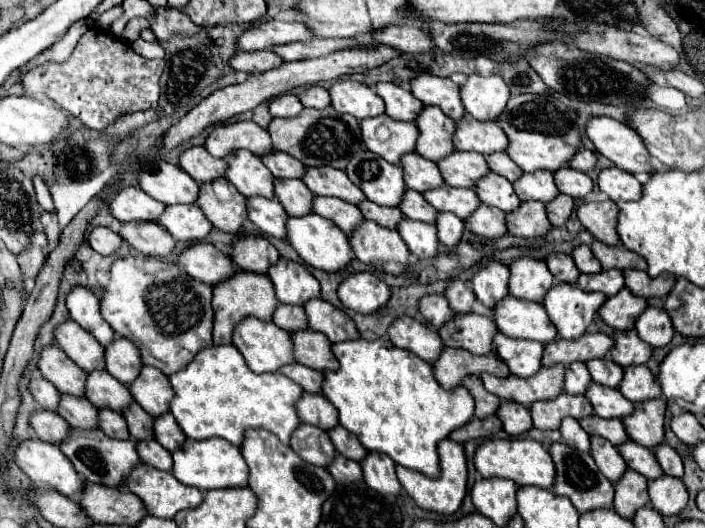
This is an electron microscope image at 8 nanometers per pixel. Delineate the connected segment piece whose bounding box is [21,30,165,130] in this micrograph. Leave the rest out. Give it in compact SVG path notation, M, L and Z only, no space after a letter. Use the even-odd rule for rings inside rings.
M87 30L65 62L47 62L33 68L23 76L21 86L25 96L47 96L63 110L77 116L85 126L103 130L125 112L155 108L163 66L165 60L145 60L135 54L127 42L115 36Z

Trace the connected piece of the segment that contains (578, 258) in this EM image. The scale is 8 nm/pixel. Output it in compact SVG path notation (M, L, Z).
M583 244L577 246L577 248L571 252L571 256L573 256L573 260L575 260L579 272L593 274L593 272L599 272L599 270L601 270L599 260L593 256L593 252L591 252L589 246L583 246Z

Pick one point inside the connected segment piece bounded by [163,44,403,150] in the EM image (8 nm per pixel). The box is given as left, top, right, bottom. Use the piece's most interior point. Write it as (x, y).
(222, 104)

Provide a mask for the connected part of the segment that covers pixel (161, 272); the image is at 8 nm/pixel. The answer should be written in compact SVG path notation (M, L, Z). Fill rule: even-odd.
M151 256L117 258L111 264L109 274L111 274L111 280L103 288L103 294L101 294L101 316L109 322L109 326L113 328L115 334L131 340L137 346L145 366L159 368L163 374L169 376L169 374L185 368L201 348L207 348L213 344L213 340L211 340L213 290L209 284L193 280L191 276L181 272L175 264L163 262L159 258L151 258Z

